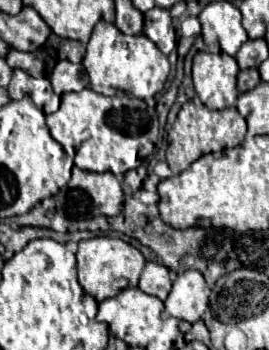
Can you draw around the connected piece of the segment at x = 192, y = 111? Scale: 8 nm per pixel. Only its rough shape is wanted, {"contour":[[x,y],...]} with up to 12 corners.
{"contour":[[188,100],[168,132],[166,162],[180,174],[210,152],[238,146],[234,106]]}

